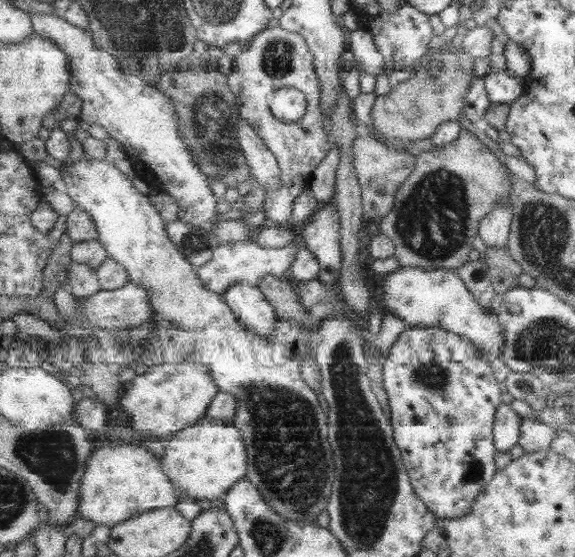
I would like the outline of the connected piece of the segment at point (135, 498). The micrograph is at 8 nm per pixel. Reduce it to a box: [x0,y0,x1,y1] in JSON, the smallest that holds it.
[77,443,180,528]

